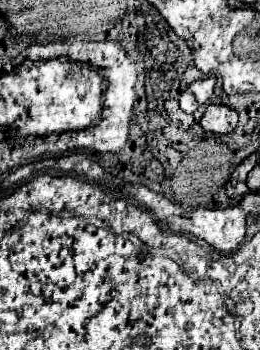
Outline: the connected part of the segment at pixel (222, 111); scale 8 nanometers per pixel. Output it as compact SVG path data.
M207 106L203 118L201 118L201 126L203 130L207 132L213 132L213 134L229 134L235 130L237 126L237 112L229 106Z

